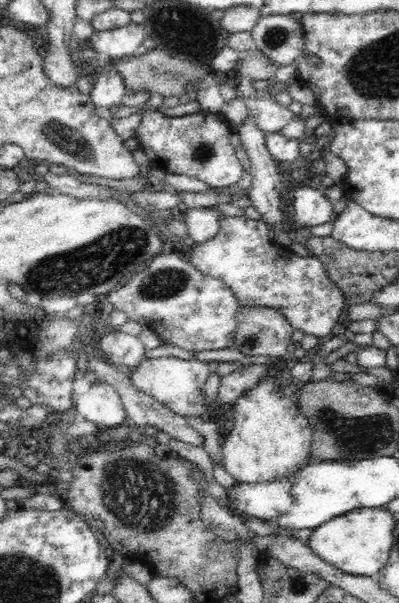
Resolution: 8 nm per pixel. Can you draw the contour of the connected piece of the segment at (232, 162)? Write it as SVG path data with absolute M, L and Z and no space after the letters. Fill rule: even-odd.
M158 109L141 116L141 123L136 128L134 137L151 166L167 173L198 178L216 189L232 186L240 180L244 172L243 165L237 158L235 147L230 143L230 136L233 134L231 122L222 111L211 113L201 110L184 116L168 117L162 109Z

